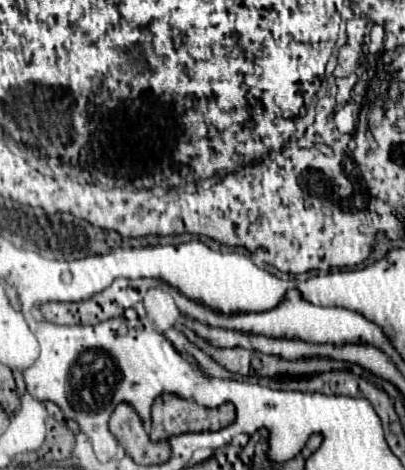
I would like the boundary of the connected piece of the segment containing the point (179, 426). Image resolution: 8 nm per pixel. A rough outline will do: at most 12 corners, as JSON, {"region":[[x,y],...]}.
{"region":[[164,393],[152,405],[150,439],[218,431],[232,403],[208,409]]}

